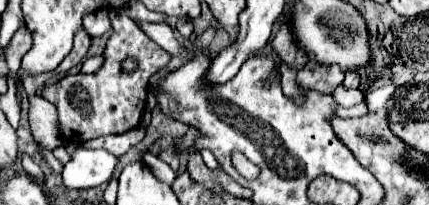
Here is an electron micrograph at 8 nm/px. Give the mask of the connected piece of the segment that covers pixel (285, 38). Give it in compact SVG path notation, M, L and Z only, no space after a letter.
M285 23L281 25L279 33L273 39L273 49L279 57L279 63L293 67L295 71L301 71L301 67L305 67L305 63L309 61L307 55L303 51L297 49L297 45L293 43L293 37L289 33L289 29L285 27Z

